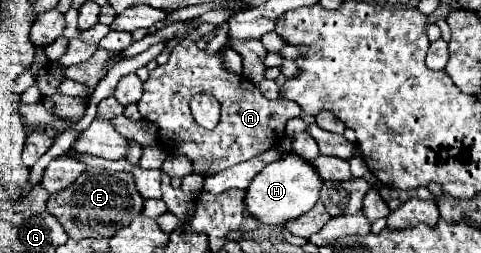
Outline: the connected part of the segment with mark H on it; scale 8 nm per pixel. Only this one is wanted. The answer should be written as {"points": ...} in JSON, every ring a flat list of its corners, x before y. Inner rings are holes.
{"points":[[287,155,281,161,267,165,253,179,251,187,247,187,245,193,245,209,249,215,265,225,285,225,287,221,307,213,319,201,321,185,321,177,317,177,317,171,305,159,297,155]]}

